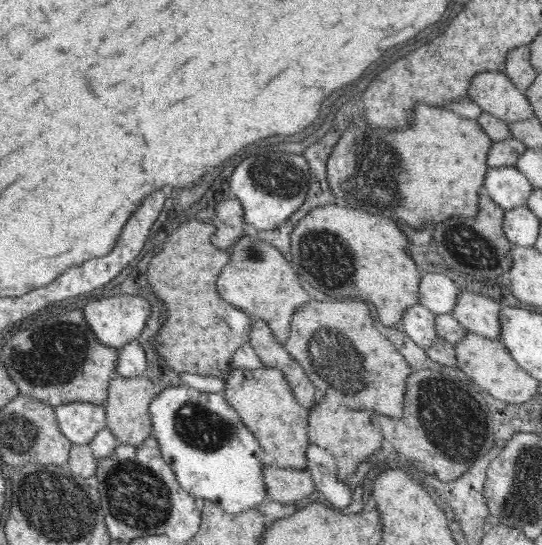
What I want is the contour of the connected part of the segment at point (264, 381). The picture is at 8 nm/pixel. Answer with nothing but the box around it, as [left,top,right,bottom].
[224,365,308,469]

